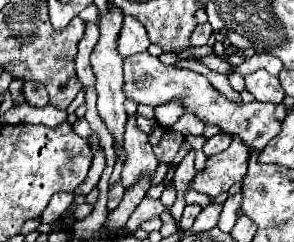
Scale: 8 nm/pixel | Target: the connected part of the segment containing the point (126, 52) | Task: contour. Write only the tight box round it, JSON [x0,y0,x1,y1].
[119,16,149,56]

